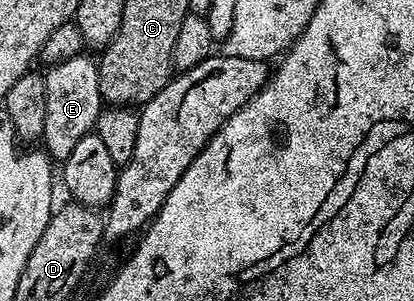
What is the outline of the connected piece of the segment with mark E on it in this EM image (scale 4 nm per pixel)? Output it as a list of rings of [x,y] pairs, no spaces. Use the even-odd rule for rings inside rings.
[[[82,53],[67,61],[58,61],[44,72],[47,85],[47,125],[43,125],[43,147],[54,160],[63,161],[75,149],[79,137],[90,134],[103,110],[99,93],[97,64]]]

